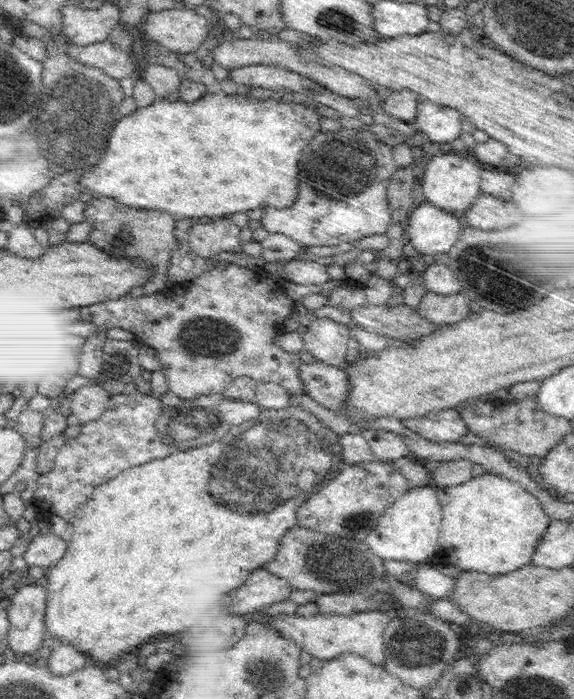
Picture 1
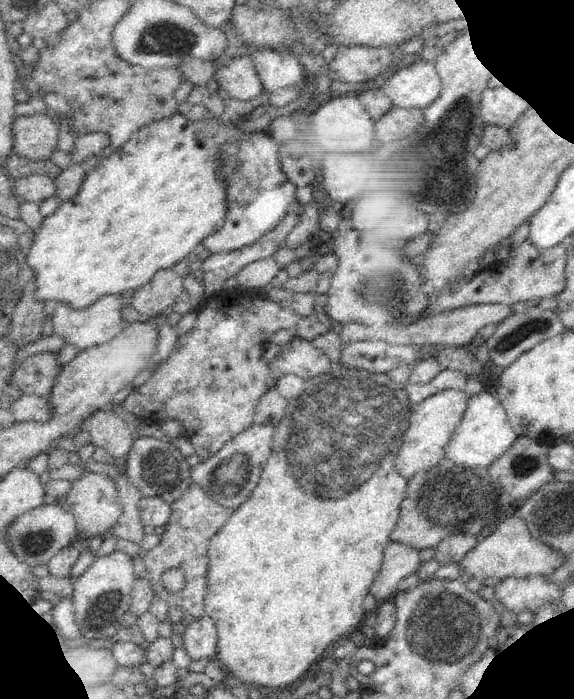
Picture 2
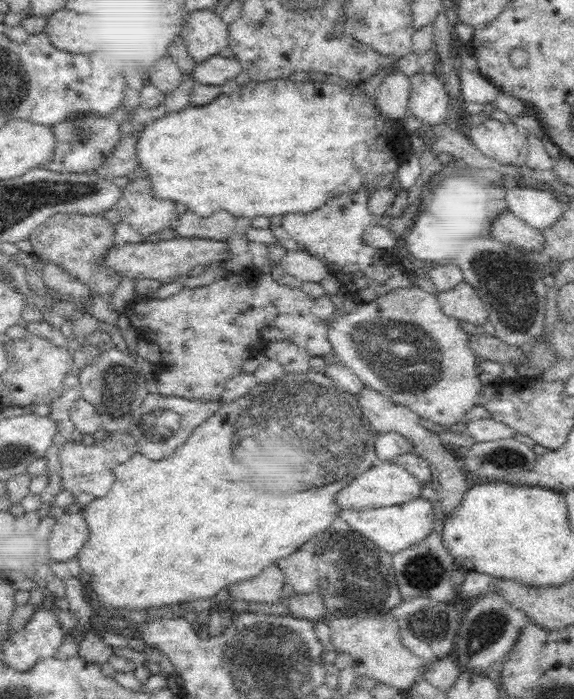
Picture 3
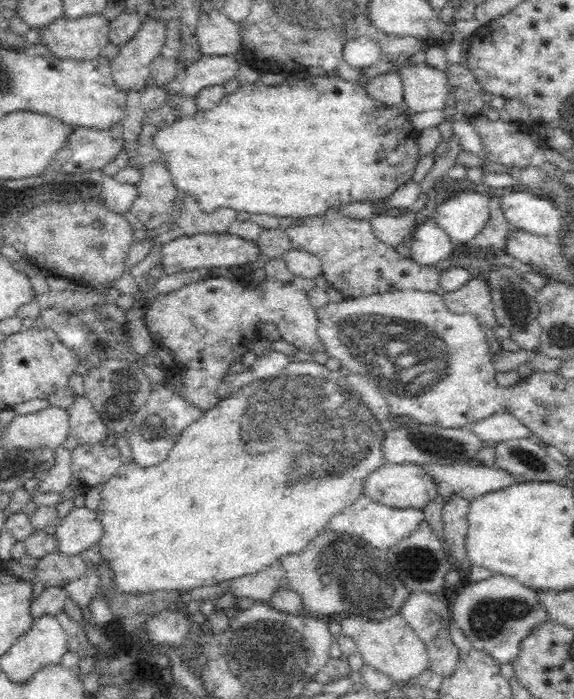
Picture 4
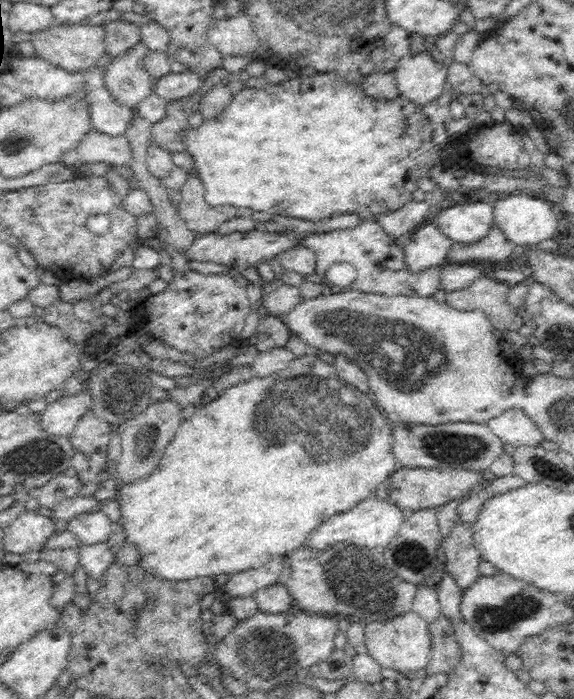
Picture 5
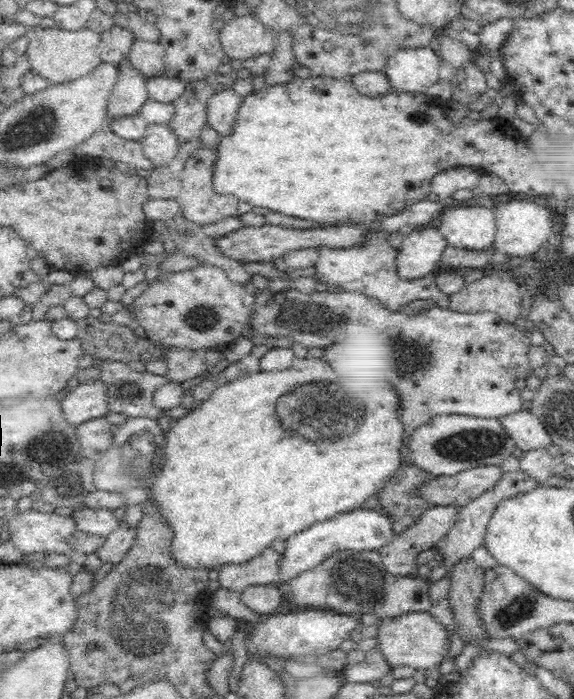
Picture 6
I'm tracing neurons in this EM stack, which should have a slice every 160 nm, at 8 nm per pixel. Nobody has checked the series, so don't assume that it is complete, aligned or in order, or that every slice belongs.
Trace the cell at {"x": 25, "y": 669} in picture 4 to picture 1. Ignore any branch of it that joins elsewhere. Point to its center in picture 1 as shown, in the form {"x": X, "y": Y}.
{"x": 26, "y": 609}

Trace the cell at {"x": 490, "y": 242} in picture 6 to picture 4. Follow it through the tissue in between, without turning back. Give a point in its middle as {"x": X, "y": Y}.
{"x": 464, "y": 215}

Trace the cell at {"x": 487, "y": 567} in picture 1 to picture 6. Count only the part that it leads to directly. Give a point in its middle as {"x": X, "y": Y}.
{"x": 570, "y": 544}

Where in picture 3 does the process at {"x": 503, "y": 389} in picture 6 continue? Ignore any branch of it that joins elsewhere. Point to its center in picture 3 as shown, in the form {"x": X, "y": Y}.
{"x": 403, "y": 345}

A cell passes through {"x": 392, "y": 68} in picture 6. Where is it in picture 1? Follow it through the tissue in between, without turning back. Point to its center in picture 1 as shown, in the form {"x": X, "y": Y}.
{"x": 441, "y": 124}

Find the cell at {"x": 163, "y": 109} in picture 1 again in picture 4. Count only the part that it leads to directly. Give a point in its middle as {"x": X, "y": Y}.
{"x": 295, "y": 149}

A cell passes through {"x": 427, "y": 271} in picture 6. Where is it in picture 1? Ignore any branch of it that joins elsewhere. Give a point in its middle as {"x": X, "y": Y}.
{"x": 432, "y": 231}

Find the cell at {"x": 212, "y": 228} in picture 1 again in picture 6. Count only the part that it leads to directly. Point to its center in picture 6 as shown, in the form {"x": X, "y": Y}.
{"x": 201, "y": 204}

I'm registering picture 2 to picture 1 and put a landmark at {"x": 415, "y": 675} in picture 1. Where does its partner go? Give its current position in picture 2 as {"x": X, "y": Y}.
{"x": 572, "y": 552}

